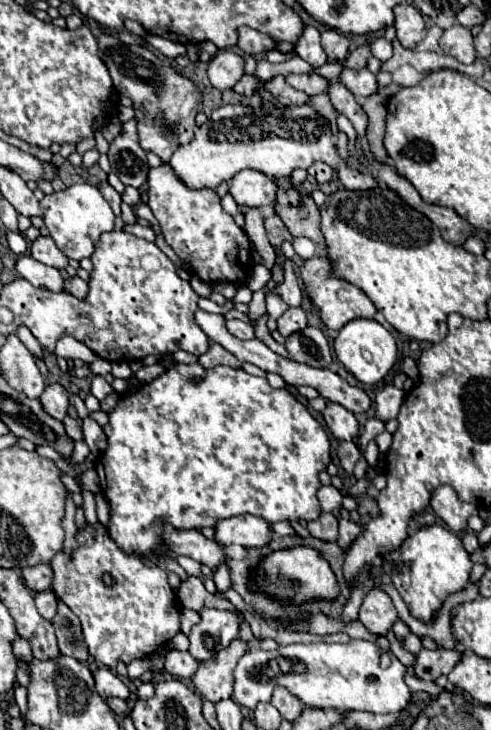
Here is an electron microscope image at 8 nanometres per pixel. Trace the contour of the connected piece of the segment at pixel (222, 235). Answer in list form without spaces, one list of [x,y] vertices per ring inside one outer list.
[[[168,164],[150,168],[148,176],[148,206],[162,228],[162,236],[174,252],[190,264],[194,274],[206,282],[246,282],[250,272],[248,236],[240,230],[230,214],[220,206],[214,190],[190,190],[172,172]]]

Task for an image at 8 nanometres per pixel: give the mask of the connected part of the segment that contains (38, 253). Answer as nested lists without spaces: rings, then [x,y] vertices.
[[[42,234],[32,242],[30,254],[32,254],[34,260],[48,264],[48,266],[54,266],[58,270],[64,270],[68,266],[68,258],[56,248],[54,240],[48,234]]]

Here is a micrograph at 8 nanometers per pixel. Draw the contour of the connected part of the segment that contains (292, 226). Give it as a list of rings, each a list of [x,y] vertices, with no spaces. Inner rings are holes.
[[[304,194],[302,200],[302,208],[298,206],[276,206],[276,214],[282,218],[282,222],[286,224],[288,232],[296,238],[296,236],[306,236],[310,238],[314,244],[318,244],[318,248],[322,252],[326,252],[326,242],[324,236],[320,232],[320,212],[314,206],[314,202],[310,200],[308,194]]]

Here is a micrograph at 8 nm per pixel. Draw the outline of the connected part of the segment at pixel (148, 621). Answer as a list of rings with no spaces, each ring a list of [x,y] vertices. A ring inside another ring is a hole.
[[[96,524],[94,528],[86,526],[76,534],[78,548],[76,552],[66,558],[64,552],[60,552],[52,560],[54,570],[54,594],[68,604],[68,608],[80,618],[84,640],[88,644],[88,650],[92,658],[108,666],[110,670],[116,668],[118,662],[130,664],[132,660],[152,656],[156,650],[160,650],[166,642],[170,642],[180,632],[180,602],[176,600],[174,590],[168,584],[166,572],[156,564],[152,558],[134,558],[116,548],[112,538],[108,536],[108,530],[102,524]],[[110,572],[114,578],[112,586],[104,586],[102,574]]]

